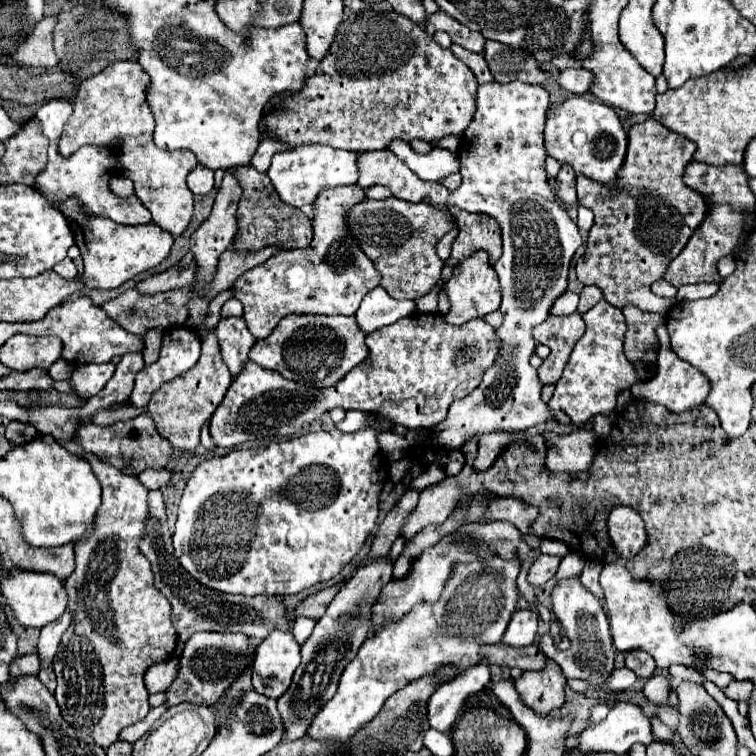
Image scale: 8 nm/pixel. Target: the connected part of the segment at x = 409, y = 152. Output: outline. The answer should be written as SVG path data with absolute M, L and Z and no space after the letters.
M390 141L386 151L402 157L402 163L408 165L422 181L440 181L450 173L458 173L458 153L450 153L450 149L432 147L430 153L416 153L408 141Z

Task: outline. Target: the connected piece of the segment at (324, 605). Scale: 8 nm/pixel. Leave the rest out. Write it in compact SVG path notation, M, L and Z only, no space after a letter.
M346 577L344 581L340 581L340 583L334 583L334 585L328 587L328 589L316 591L314 595L306 597L306 599L296 607L296 617L312 617L312 619L318 621L318 619L326 613L330 601L336 597L338 589L342 589L342 585L346 585L346 581L348 581L348 577Z

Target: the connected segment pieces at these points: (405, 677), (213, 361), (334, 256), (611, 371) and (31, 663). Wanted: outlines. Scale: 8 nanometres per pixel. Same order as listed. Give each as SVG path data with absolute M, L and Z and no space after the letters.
M494 557L488 563L474 561L468 565L456 565L436 605L414 605L402 621L388 625L362 643L362 649L340 677L338 693L314 717L308 735L348 745L350 735L366 725L366 721L372 721L384 701L410 681L424 673L434 673L444 663L458 669L468 669L470 665L480 663L478 647L482 643L498 643L506 631L510 615L516 611L518 573L518 559L504 561Z
M194 297L194 301L190 301L190 313L186 323L190 327L194 327L202 339L202 355L198 359L198 363L194 365L194 369L182 373L182 377L176 377L174 381L162 385L162 389L158 389L154 393L154 397L150 399L150 403L144 408L136 408L132 405L123 405L119 409L101 409L93 416L93 422L97 425L108 426L118 421L126 421L137 417L143 411L148 412L158 427L158 433L162 437L166 437L174 447L182 449L182 451L192 451L200 445L200 429L206 421L210 421L214 409L218 407L218 403L222 401L224 393L228 391L228 385L232 381L232 373L226 369L220 349L218 349L218 339L214 337L214 329L202 329L202 321L206 321L206 313L208 313L208 305L210 301L202 301L202 297Z
M356 185L324 189L312 205L314 239L308 249L278 251L262 265L246 271L236 279L234 297L244 305L244 319L256 339L272 333L278 321L290 313L322 313L322 315L354 315L362 297L380 283L374 263L362 255L358 241L346 229L346 209L366 199L366 189Z
M602 299L582 317L586 321L586 333L574 345L564 373L555 385L548 407L553 411L564 411L576 425L586 423L594 415L604 415L610 421L614 421L618 393L630 389L630 385L638 381L634 369L630 367L630 361L622 351L625 337L624 315L620 309L612 307L608 301Z
M32 653L32 655L22 655L22 657L16 657L10 665L10 675L12 677L26 677L26 675L36 675L40 671L40 661L38 661L38 655Z

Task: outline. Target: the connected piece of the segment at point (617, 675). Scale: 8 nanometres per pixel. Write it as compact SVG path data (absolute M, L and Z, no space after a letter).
M628 667L614 669L605 680L604 690L609 694L617 694L630 689L637 680L637 676Z

